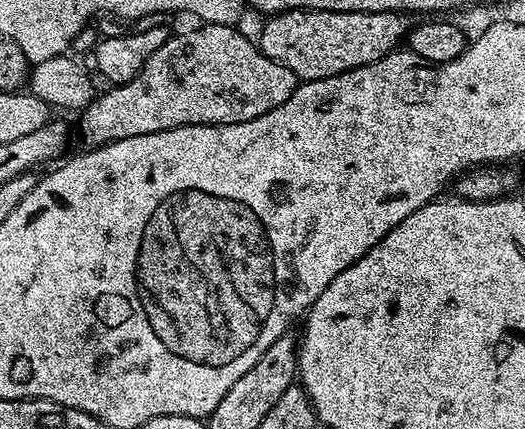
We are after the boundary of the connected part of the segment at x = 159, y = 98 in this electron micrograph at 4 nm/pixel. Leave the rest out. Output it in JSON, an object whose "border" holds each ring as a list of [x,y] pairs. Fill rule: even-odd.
{"border":[[[203,23],[195,25],[192,31],[187,31],[184,35],[179,33],[172,34],[171,39],[166,41],[147,61],[139,75],[133,77],[131,81],[119,86],[108,86],[107,92],[96,94],[91,103],[78,116],[79,119],[79,135],[83,138],[83,147],[94,149],[103,147],[112,139],[124,139],[125,137],[137,137],[138,135],[148,135],[149,133],[157,133],[158,131],[168,131],[169,129],[177,129],[178,127],[202,127],[204,125],[218,125],[220,123],[244,123],[245,121],[253,121],[253,117],[261,117],[265,113],[269,113],[273,109],[277,109],[281,105],[285,105],[285,101],[289,101],[289,97],[293,97],[297,86],[295,74],[289,69],[285,69],[285,65],[277,65],[277,61],[273,61],[269,57],[265,57],[265,53],[261,53],[258,42],[254,38],[246,39],[238,30],[238,26],[229,23]]]}

